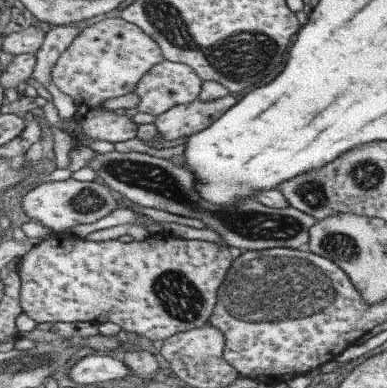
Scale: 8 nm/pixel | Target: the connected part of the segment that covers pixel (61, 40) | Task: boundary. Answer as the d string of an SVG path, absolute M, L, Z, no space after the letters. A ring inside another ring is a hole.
M76 25L48 27L42 45L35 52L36 67L31 77L46 88L52 80L52 68L54 68L60 54L82 30Z

